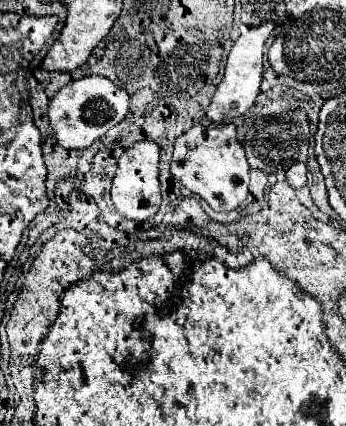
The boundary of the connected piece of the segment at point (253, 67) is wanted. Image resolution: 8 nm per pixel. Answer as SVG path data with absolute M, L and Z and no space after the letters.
M267 21L259 27L253 27L247 35L241 35L231 47L227 65L225 65L225 75L223 81L219 83L211 105L207 109L207 119L213 123L223 123L225 119L235 119L239 115L243 115L245 111L249 111L255 105L255 99L259 95L259 85L261 85L261 75L263 75L263 45L265 39L269 37L269 33L273 31L273 23Z

